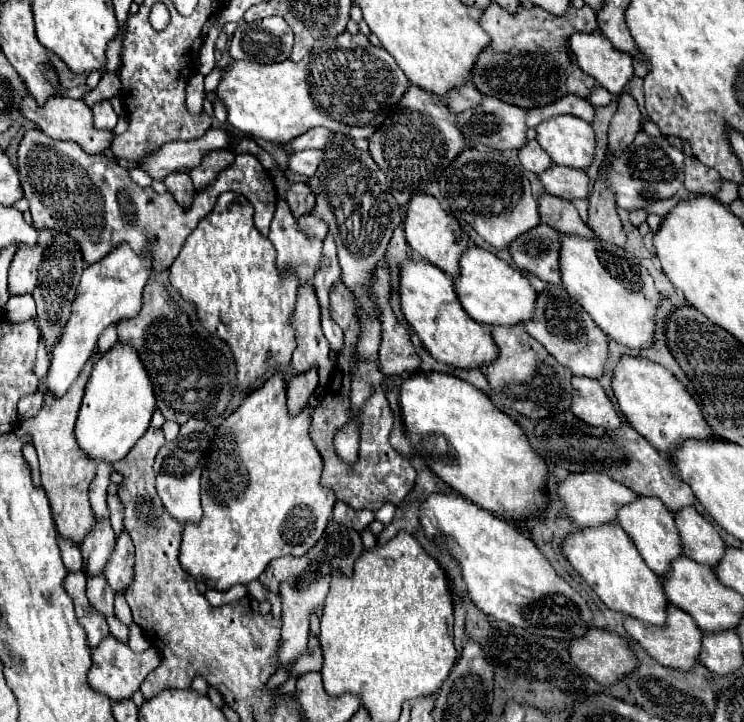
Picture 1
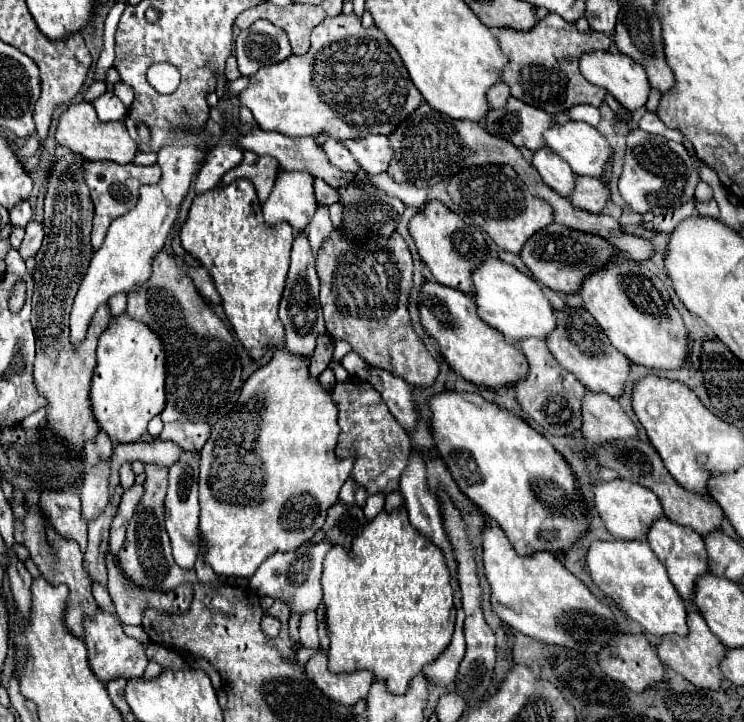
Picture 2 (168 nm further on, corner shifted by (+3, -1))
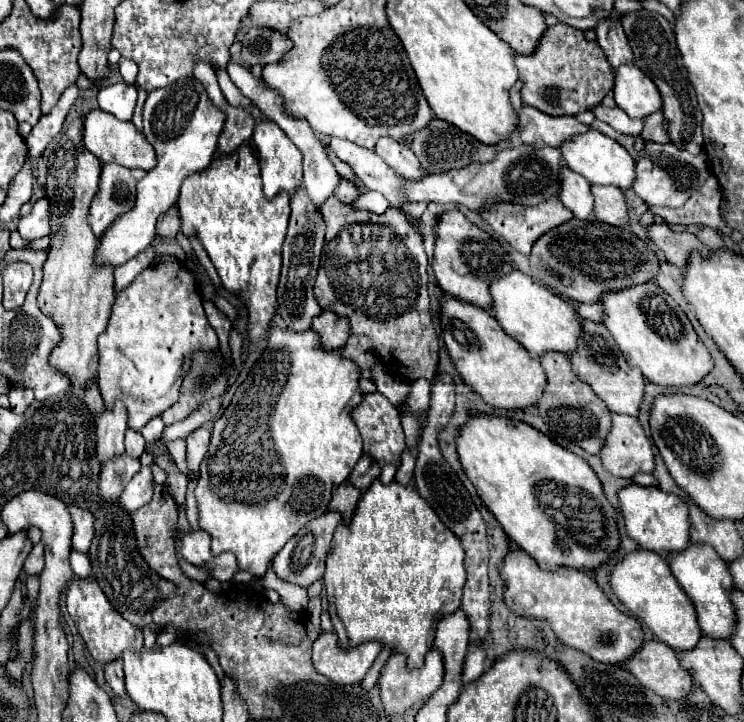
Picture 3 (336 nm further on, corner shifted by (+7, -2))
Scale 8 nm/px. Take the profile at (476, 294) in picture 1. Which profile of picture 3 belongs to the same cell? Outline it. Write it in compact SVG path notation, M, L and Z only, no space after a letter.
M512 270L508 276L498 278L490 286L494 298L494 316L500 326L516 338L532 356L542 356L546 352L572 354L576 350L582 322L578 320L576 306L568 300L562 300L558 294L536 284L530 276L520 270Z

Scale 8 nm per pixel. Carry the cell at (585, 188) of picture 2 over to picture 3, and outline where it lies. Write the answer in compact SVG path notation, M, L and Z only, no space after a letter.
M592 186L592 194L596 200L596 218L612 224L612 226L628 226L630 214L626 206L626 198L616 186Z

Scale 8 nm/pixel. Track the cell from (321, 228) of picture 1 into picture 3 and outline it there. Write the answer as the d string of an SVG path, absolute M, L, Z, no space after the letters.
M366 192L360 200L354 202L354 206L356 208L362 208L362 210L376 212L376 214L382 214L382 212L388 210L390 204L388 204L388 200L382 194L378 194L378 192Z

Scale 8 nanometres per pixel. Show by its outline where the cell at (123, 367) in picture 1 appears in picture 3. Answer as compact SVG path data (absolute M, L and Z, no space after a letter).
M164 264L164 268L148 266L128 288L118 292L108 328L104 330L104 334L98 336L98 386L104 402L112 404L116 398L120 398L128 408L128 426L134 430L142 430L146 422L176 404L176 400L180 398L180 384L188 374L188 364L192 364L192 352L198 350L216 352L218 336L206 318L200 286L194 274L188 270L186 264Z

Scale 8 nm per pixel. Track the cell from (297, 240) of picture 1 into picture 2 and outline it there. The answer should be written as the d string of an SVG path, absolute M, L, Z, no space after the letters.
M280 169L274 189L268 201L262 205L266 225L276 227L280 223L288 223L294 229L294 235L306 231L318 207L312 181L314 177L306 171L288 173Z

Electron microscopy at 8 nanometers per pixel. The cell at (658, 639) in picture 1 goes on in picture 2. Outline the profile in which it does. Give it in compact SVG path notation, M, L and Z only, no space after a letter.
M698 611L688 613L688 635L680 637L680 635L664 635L656 647L660 661L680 673L682 677L686 677L692 685L696 687L706 687L706 689L718 689L720 681L722 681L722 673L718 669L718 661L724 657L726 647L718 641L718 637L714 637L706 625L706 621L702 619L702 615Z

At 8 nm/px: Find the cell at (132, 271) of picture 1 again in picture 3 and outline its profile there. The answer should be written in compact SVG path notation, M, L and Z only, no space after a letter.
M176 80L168 88L158 88L150 92L142 108L144 136L156 148L158 164L146 172L138 182L138 198L130 212L118 216L116 222L102 234L98 262L120 266L134 258L157 237L156 224L160 214L166 214L180 196L182 180L194 172L208 168L218 148L218 136L226 122L226 112L208 100L206 88L196 80Z

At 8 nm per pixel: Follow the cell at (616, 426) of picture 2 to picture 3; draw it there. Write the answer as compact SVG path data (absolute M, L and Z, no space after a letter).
M612 414L612 430L600 458L604 468L618 478L634 478L640 472L654 472L652 440L634 416Z

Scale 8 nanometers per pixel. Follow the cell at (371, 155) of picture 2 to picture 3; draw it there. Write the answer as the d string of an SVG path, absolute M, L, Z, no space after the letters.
M380 138L376 142L374 152L378 156L382 156L392 168L396 168L406 178L420 180L420 178L430 174L426 168L422 168L422 164L418 162L418 158L414 156L414 152L410 148L406 148L404 144L400 144L392 138Z

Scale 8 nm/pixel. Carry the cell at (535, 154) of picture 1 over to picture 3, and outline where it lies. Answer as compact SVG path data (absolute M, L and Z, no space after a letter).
M562 168L562 192L560 202L574 212L580 220L592 220L594 216L594 200L590 192L590 182L584 176L572 172L570 168Z

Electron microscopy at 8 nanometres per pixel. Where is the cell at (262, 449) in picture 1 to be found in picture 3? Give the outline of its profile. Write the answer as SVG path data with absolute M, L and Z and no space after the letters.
M274 324L268 330L268 346L262 352L260 360L254 364L248 378L234 392L234 398L232 398L230 406L216 420L214 430L212 430L212 442L210 442L208 456L204 456L204 464L200 464L200 480L198 480L198 486L194 490L196 504L198 504L198 526L212 536L212 552L214 554L222 554L226 550L232 550L236 554L236 558L238 558L240 568L242 570L252 570L252 574L256 578L264 576L264 572L268 570L268 564L276 556L276 552L280 552L280 548L300 528L304 528L306 522L310 522L312 518L318 518L328 508L328 502L330 502L330 496L332 496L332 486L342 484L350 476L350 472L352 472L354 464L358 462L358 458L362 456L362 438L360 438L360 432L358 432L358 428L356 428L356 424L352 420L352 410L362 400L362 390L358 386L362 370L354 360L342 356L344 346L338 348L338 350L322 350L322 352L320 350L322 350L320 348L320 336L312 328L310 328L310 332L292 332L292 330L284 330L284 328Z

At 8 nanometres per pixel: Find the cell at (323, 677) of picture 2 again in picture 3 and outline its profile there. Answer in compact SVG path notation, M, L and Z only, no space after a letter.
M334 630L322 632L312 648L314 668L338 684L356 684L370 670L372 662L380 654L380 644L368 642L360 644L360 648L344 648L338 646L338 634Z

